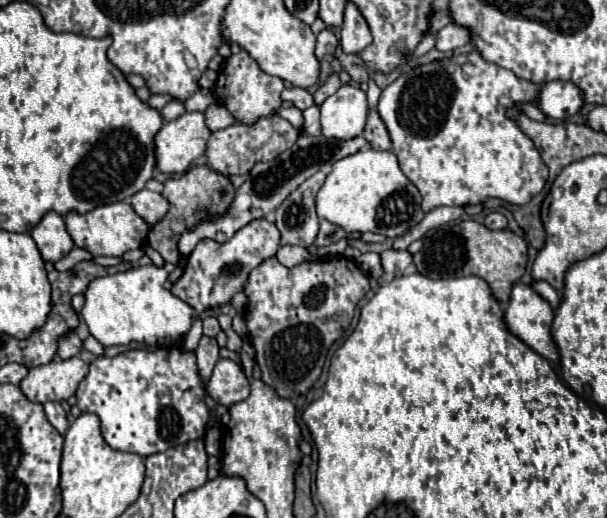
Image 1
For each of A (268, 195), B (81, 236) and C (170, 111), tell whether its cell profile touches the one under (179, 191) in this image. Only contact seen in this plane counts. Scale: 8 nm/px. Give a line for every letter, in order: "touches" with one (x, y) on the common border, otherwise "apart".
A: touches (203, 222)
B: touches (147, 234)
C: apart

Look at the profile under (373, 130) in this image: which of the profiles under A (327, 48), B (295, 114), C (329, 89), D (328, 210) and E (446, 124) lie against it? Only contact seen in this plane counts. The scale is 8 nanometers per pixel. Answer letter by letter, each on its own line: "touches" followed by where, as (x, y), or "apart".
A: apart
B: apart
C: apart
D: touches (377, 149)
E: touches (385, 128)

